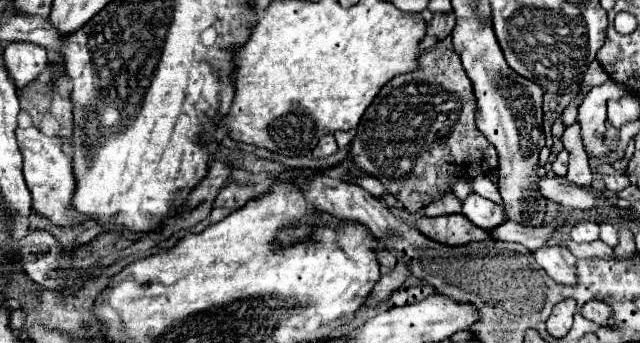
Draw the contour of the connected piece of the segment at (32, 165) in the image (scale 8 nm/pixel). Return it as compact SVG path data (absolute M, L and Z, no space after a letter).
M38 127L16 129L16 137L20 141L20 151L24 155L24 171L26 171L26 185L32 193L32 211L40 217L46 217L58 227L78 227L86 223L86 217L74 211L72 207L72 193L76 191L76 177L72 167L72 157L64 153L66 139L64 137L48 137Z

